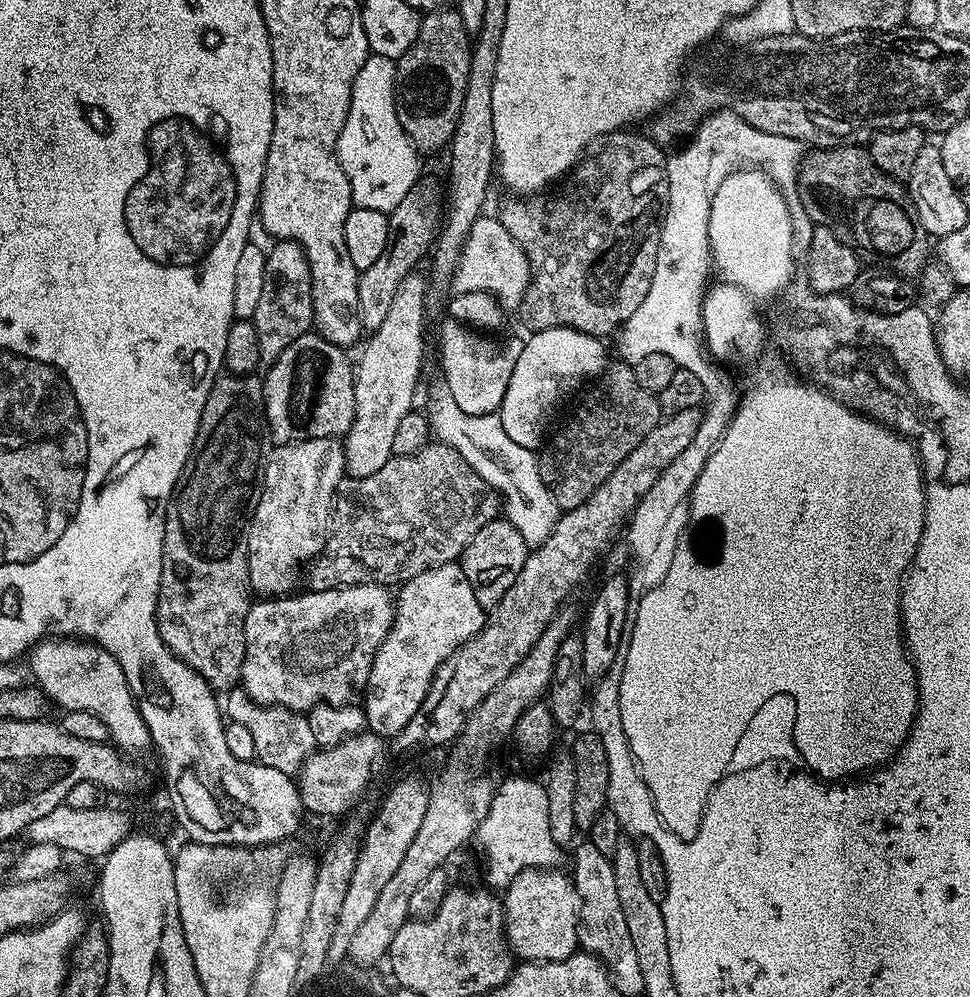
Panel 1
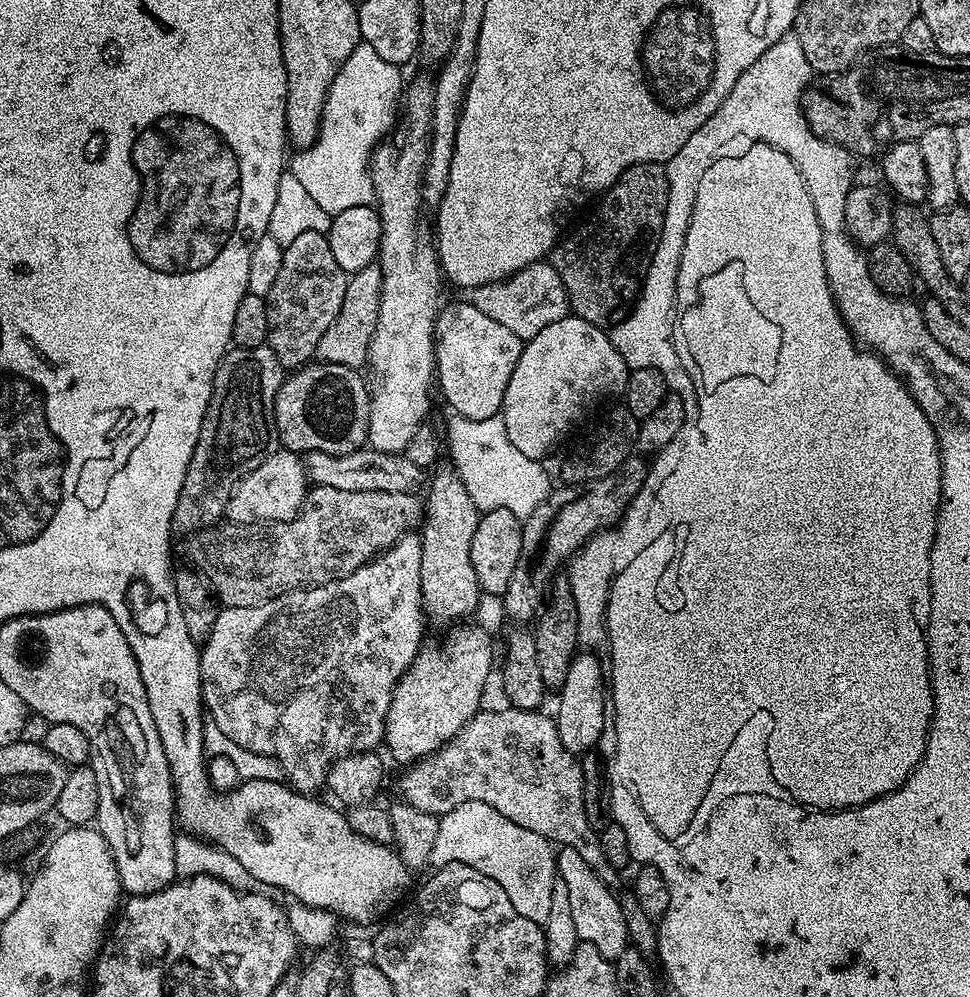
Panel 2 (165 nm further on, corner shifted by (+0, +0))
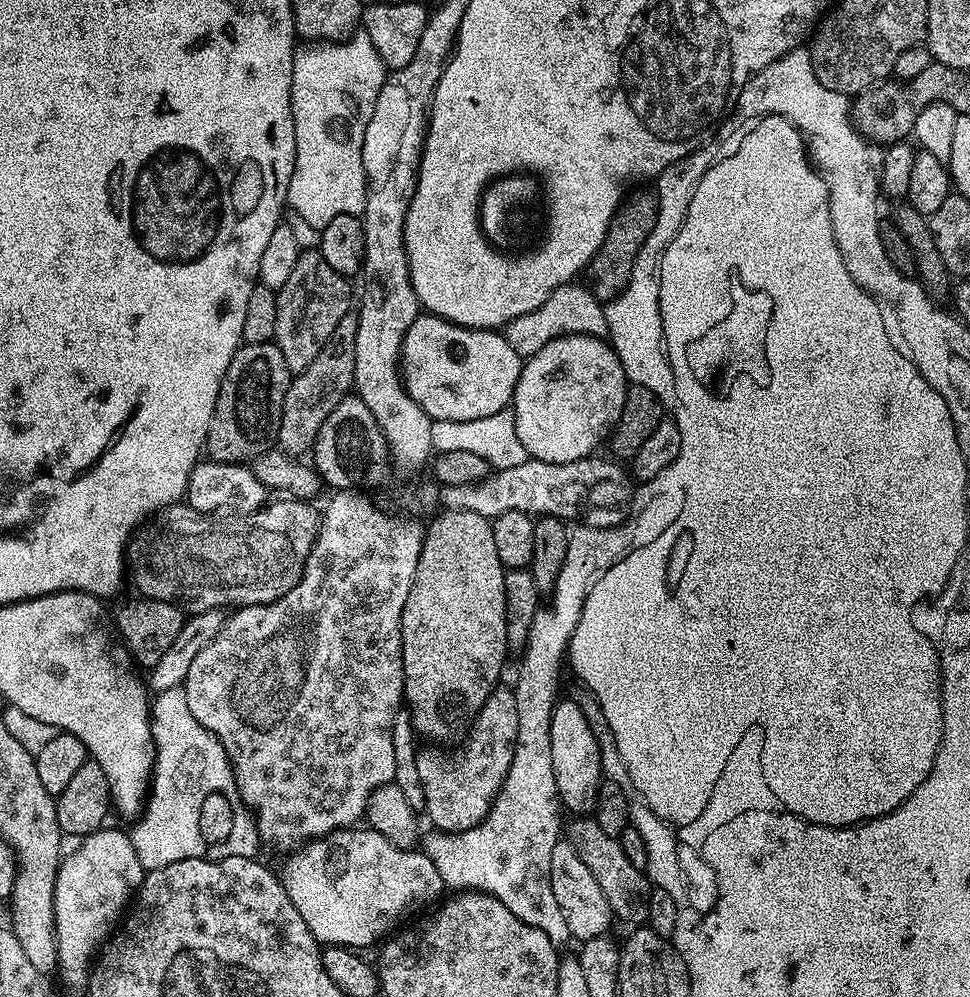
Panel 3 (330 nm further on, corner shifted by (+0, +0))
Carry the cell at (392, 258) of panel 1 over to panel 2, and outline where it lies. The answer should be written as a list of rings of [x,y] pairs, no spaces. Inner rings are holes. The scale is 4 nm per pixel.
[[[379,263],[371,264],[366,266],[366,270],[358,270],[349,275],[346,294],[342,298],[342,310],[338,310],[338,318],[330,322],[330,330],[326,330],[326,334],[322,334],[322,342],[318,342],[315,354],[317,361],[357,370],[368,364],[368,351],[378,326],[383,278]]]

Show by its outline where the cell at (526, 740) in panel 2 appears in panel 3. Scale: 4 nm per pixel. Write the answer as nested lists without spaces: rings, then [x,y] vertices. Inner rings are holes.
[[[576,818],[568,828],[567,839],[576,847],[576,852],[586,862],[590,874],[594,874],[598,886],[602,886],[602,894],[606,894],[606,902],[610,906],[613,917],[617,921],[625,920],[628,926],[640,926],[647,921],[650,910],[652,888],[645,869],[630,866],[630,858],[622,851],[619,839],[610,834],[602,834],[602,826],[594,818]]]

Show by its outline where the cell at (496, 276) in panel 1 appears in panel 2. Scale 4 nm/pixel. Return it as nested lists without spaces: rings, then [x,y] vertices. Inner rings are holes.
[[[550,262],[532,264],[503,282],[484,284],[471,293],[470,300],[482,314],[514,330],[521,342],[532,340],[534,334],[546,330],[550,322],[558,322],[570,312],[566,286],[562,286],[562,278],[558,278],[558,270],[554,270]]]

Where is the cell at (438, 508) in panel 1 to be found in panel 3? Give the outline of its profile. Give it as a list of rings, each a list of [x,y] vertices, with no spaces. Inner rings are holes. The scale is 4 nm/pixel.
[[[273,499],[257,512],[239,514],[199,512],[187,502],[160,509],[128,541],[126,560],[130,565],[131,583],[133,580],[140,591],[137,593],[150,600],[161,600],[163,604],[175,604],[188,614],[215,608],[228,610],[233,606],[269,604],[282,598],[282,594],[290,591],[302,578],[322,519],[321,513],[311,508],[311,503],[302,499],[282,499]]]

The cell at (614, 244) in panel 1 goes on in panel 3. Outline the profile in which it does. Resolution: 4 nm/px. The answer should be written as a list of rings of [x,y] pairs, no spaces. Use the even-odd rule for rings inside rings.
[[[655,191],[636,192],[631,196],[632,193],[617,208],[606,230],[606,238],[590,265],[590,287],[601,302],[611,300],[628,283],[632,267],[638,258],[638,250],[642,250],[642,242],[650,238],[650,230],[654,230],[654,222],[658,222],[658,198]]]

